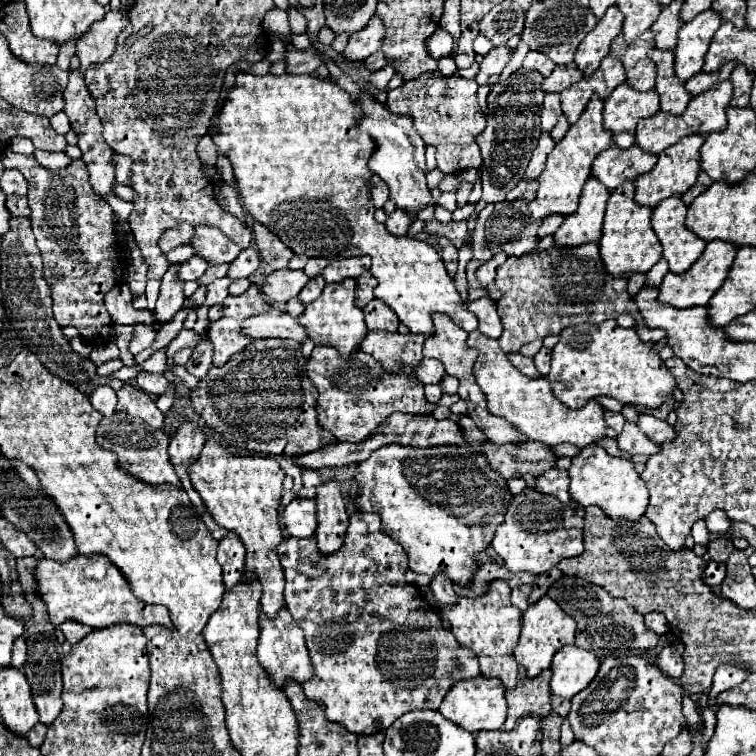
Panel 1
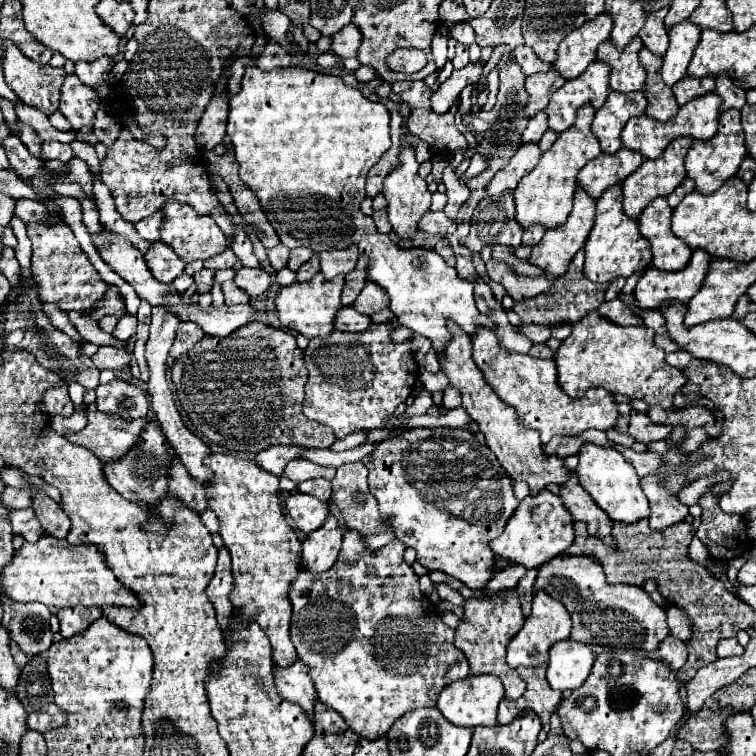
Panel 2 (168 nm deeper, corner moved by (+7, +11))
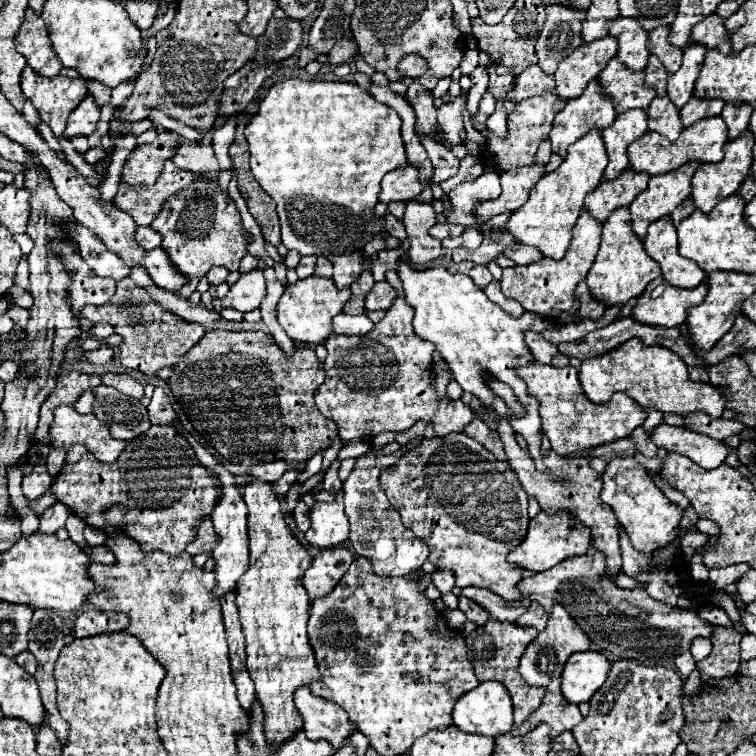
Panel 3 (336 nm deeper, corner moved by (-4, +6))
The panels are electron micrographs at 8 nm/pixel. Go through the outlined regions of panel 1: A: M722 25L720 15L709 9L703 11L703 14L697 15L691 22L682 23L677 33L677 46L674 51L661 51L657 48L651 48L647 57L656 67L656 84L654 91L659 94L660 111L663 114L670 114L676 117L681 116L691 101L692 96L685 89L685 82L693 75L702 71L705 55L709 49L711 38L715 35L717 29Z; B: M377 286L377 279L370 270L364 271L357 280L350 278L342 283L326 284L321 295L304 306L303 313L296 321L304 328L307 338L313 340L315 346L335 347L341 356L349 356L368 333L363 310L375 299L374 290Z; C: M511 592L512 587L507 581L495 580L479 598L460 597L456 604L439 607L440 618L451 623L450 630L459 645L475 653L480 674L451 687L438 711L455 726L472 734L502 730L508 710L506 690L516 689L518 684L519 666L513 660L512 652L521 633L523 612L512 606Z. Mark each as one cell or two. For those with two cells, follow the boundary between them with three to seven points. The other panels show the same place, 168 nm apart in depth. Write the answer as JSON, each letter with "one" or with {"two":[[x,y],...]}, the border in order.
{"A":{"two":[[674,51],[674,76],[683,84]]},"B":{"two":[[356,280],[354,303],[362,310]]},"C":{"two":[[479,674],[495,677],[505,690]]}}

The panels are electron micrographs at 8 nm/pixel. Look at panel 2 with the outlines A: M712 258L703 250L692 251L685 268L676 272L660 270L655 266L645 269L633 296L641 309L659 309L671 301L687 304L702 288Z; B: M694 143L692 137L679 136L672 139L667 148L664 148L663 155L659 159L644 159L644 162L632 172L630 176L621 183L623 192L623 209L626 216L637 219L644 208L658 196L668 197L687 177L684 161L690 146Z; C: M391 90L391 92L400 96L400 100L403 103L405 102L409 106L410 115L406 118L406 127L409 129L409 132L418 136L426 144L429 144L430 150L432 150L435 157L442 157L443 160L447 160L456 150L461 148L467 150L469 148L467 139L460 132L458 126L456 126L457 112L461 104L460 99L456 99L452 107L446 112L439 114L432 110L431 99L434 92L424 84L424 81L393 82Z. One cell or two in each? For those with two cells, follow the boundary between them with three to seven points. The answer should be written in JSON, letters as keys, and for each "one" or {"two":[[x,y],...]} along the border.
{"A":"one","B":"one","C":"one"}

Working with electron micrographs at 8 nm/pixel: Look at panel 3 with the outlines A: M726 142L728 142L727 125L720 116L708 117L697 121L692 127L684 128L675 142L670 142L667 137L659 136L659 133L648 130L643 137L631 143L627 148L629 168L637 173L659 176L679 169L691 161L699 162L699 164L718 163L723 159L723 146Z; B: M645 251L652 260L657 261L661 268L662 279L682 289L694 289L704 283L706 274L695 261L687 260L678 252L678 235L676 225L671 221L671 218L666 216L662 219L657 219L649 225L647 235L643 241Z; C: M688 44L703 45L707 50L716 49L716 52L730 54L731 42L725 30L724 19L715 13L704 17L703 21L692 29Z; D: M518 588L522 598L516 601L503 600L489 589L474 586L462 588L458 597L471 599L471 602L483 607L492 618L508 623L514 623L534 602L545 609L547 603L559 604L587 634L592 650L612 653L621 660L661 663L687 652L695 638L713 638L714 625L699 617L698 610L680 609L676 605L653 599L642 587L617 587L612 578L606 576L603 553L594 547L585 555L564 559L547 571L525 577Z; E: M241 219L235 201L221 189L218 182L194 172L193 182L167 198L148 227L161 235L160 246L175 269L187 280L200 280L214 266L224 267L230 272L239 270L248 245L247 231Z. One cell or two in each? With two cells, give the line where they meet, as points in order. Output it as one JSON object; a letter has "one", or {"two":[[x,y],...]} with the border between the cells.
{"A":"one","B":"one","C":"one","D":"one","E":"one"}

